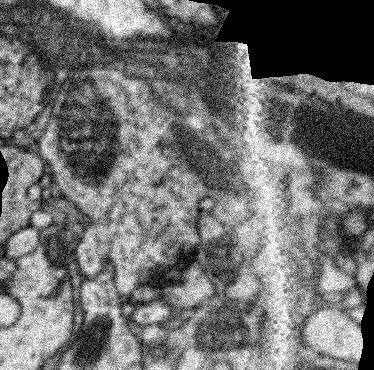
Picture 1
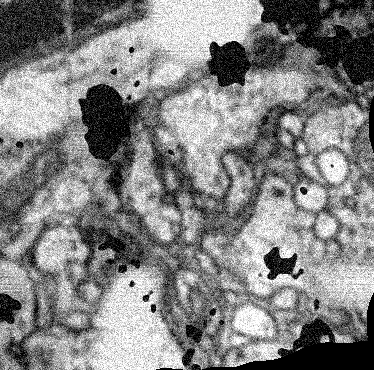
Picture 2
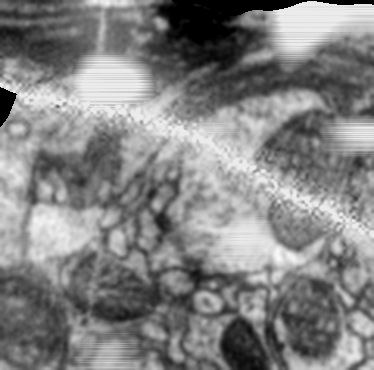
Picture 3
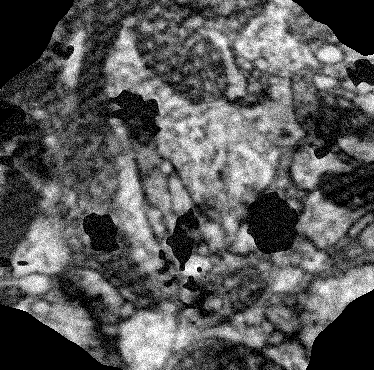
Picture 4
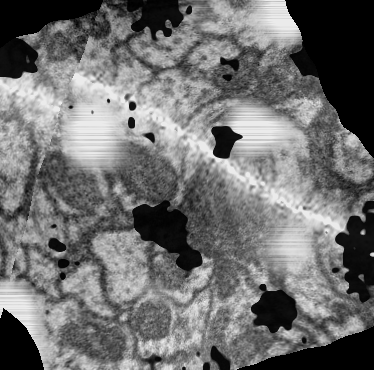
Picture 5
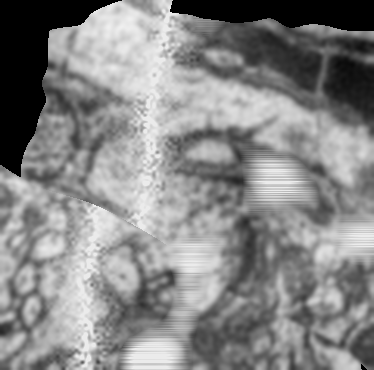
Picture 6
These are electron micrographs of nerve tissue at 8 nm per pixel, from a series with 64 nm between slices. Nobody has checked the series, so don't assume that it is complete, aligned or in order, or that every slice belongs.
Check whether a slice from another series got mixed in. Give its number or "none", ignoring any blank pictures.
5

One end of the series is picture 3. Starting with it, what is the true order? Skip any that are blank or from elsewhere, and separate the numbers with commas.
3, 4, 1, 6, 2

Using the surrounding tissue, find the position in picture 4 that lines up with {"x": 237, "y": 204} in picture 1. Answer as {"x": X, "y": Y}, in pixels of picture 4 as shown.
{"x": 150, "y": 190}

